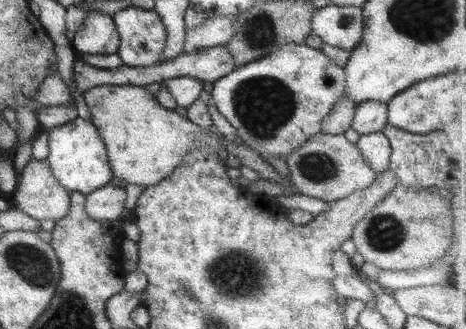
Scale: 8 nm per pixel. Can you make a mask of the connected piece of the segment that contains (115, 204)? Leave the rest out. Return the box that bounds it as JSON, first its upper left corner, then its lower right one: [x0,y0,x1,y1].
[84,184,126,222]

